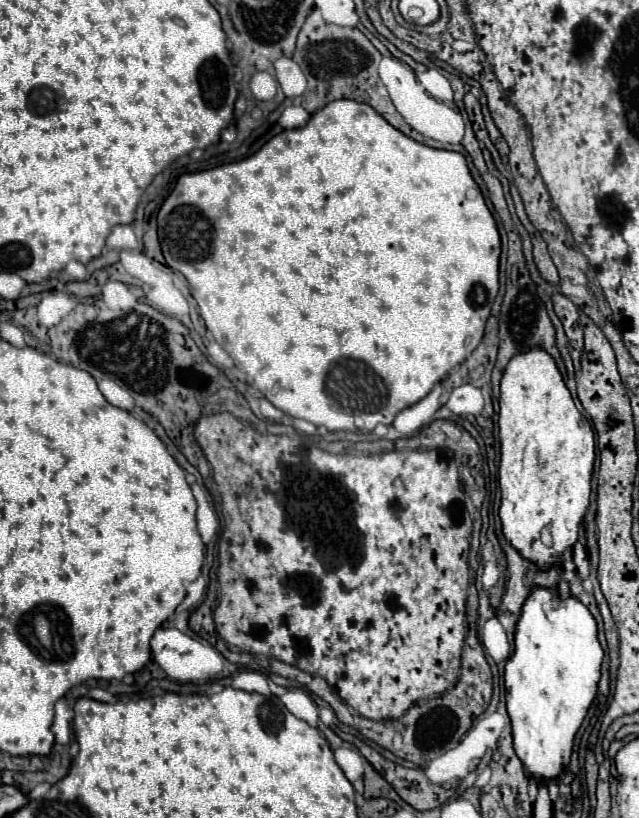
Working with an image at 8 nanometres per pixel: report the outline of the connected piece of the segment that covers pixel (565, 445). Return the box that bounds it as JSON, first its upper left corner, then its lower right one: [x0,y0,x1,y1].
[499,347,595,569]

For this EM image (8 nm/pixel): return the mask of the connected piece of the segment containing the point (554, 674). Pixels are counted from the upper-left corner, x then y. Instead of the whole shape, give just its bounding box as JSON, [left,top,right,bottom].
[503,587,603,781]

